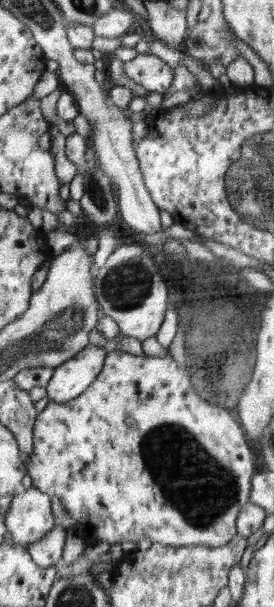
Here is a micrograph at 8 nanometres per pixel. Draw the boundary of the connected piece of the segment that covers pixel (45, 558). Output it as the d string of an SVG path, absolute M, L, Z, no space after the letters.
M62 526L52 528L52 531L38 542L30 544L27 550L34 558L35 564L46 569L54 564L59 564L65 546L66 534L67 529Z

